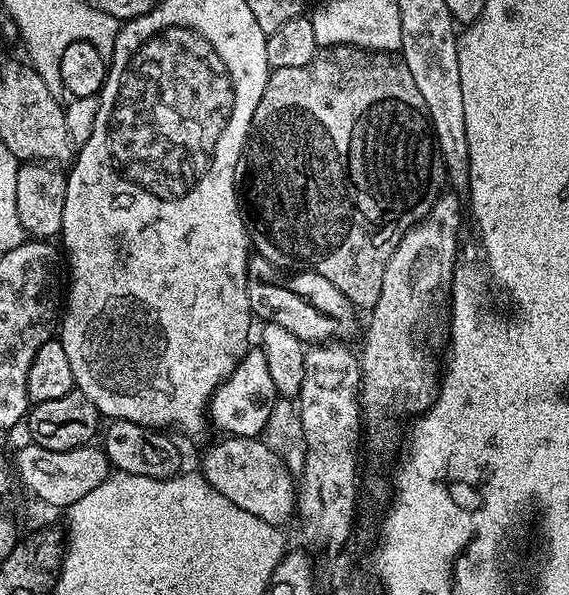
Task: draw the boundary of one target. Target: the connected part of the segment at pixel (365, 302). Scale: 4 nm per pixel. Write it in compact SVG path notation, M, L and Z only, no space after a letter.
M337 44L316 51L314 58L305 66L276 68L267 77L265 94L257 102L257 110L251 119L251 131L241 164L241 183L238 185L239 203L248 229L259 227L281 251L292 256L299 264L312 268L327 284L332 284L347 300L352 300L363 310L371 309L381 298L381 278L385 274L387 259L403 235L425 218L445 188L445 171L436 151L435 135L427 116L425 101L417 90L413 77L402 60L386 51L371 51L368 48Z

